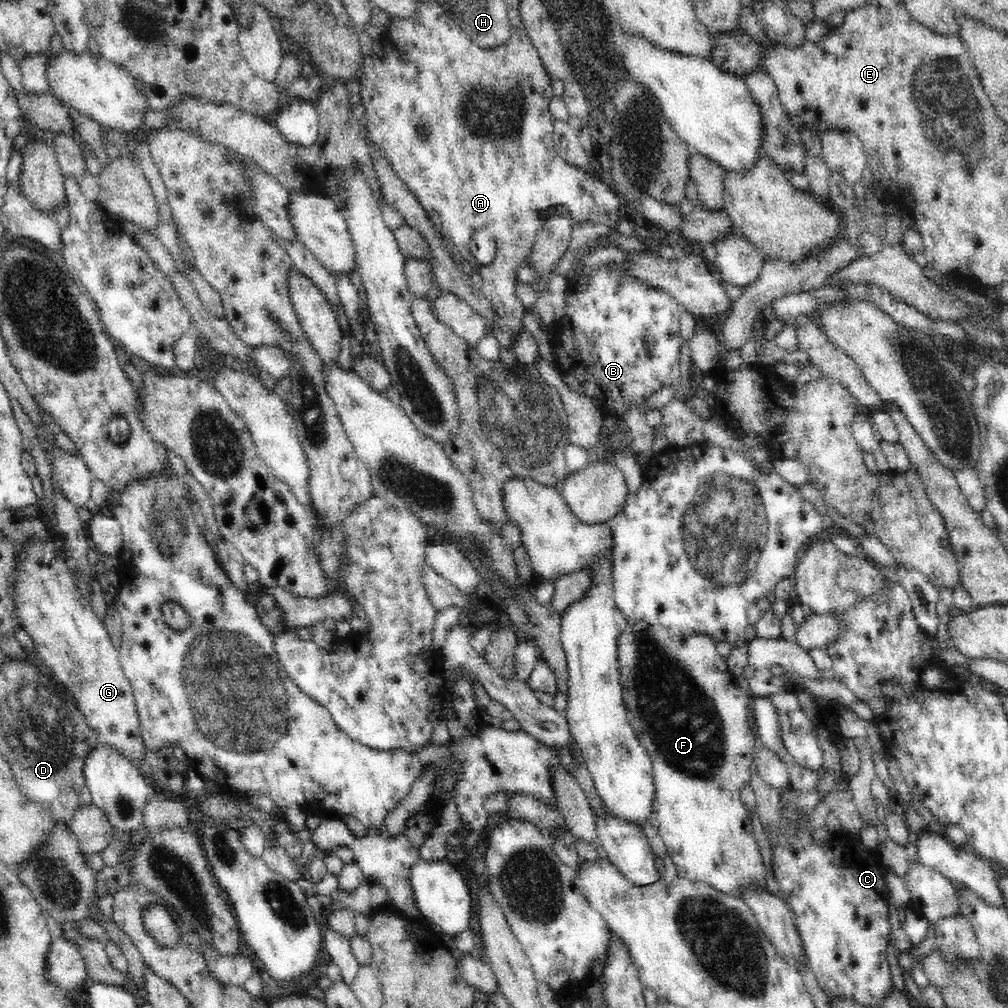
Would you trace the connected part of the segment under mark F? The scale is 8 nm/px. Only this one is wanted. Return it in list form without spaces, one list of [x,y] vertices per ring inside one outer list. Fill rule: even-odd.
[[[626,618],[626,628],[620,630],[617,648],[617,664],[620,672],[620,683],[622,683],[622,698],[626,705],[628,722],[632,725],[642,746],[646,748],[653,764],[654,785],[656,785],[656,805],[652,826],[656,828],[661,836],[667,854],[672,858],[678,872],[677,877],[692,882],[704,882],[710,889],[721,894],[726,894],[736,899],[742,899],[745,891],[751,889],[760,893],[768,893],[768,882],[766,882],[766,866],[762,860],[760,848],[756,838],[752,835],[751,814],[748,807],[741,799],[741,790],[744,784],[750,780],[750,763],[752,746],[754,746],[753,734],[749,728],[749,716],[745,709],[746,701],[743,691],[740,691],[733,682],[734,677],[728,670],[726,659],[718,655],[716,641],[711,636],[696,633],[694,631],[674,625],[654,625],[646,619]]]

